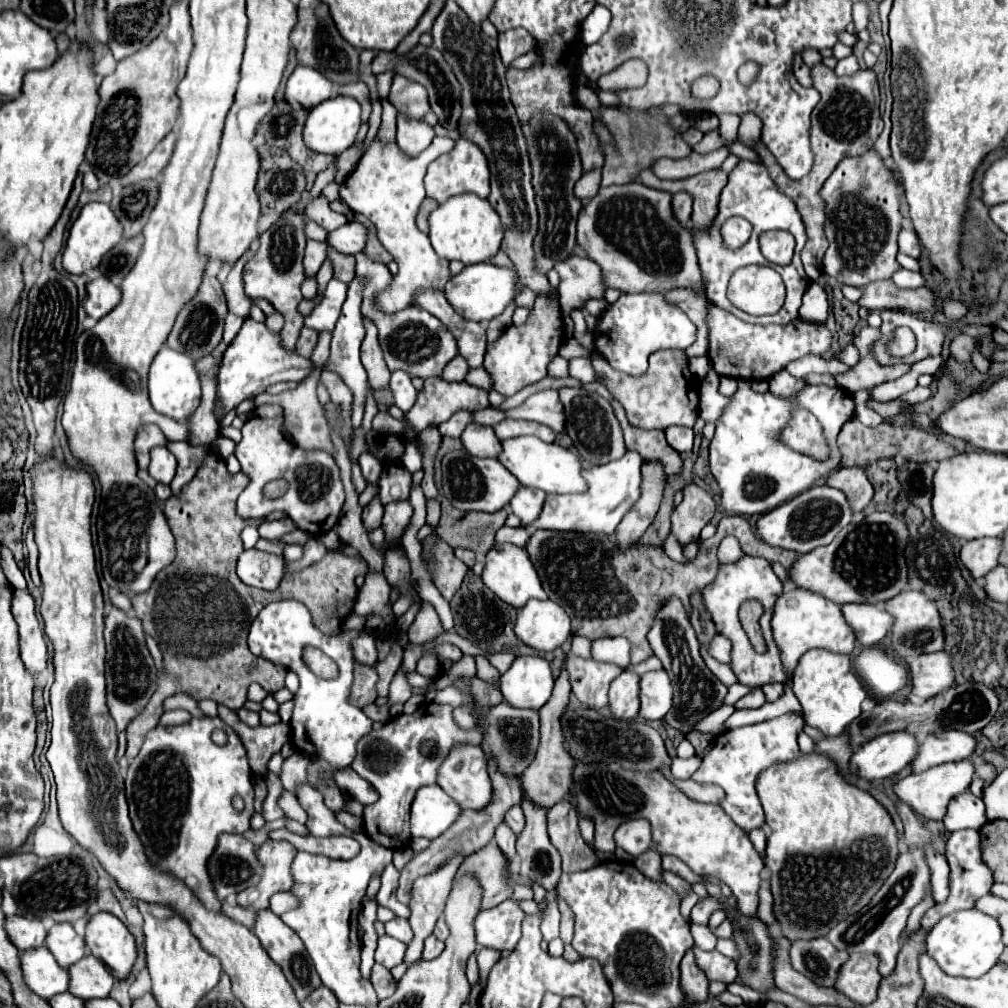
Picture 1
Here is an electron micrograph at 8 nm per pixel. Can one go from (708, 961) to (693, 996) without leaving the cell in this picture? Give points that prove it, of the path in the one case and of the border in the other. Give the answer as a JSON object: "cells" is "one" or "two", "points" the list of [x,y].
{"cells":"two","points":[[693,949],[696,962],[698,963],[698,966],[704,971],[704,974],[706,974],[707,979],[709,981]]}

